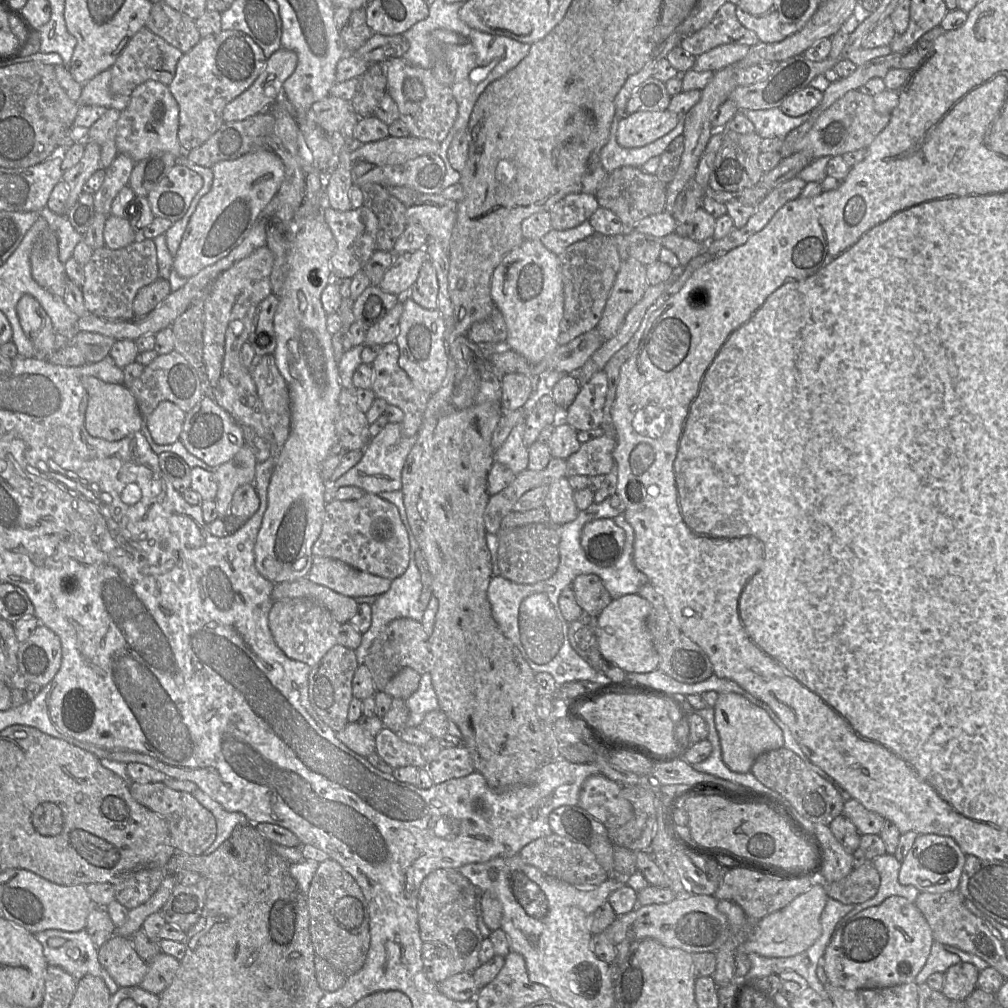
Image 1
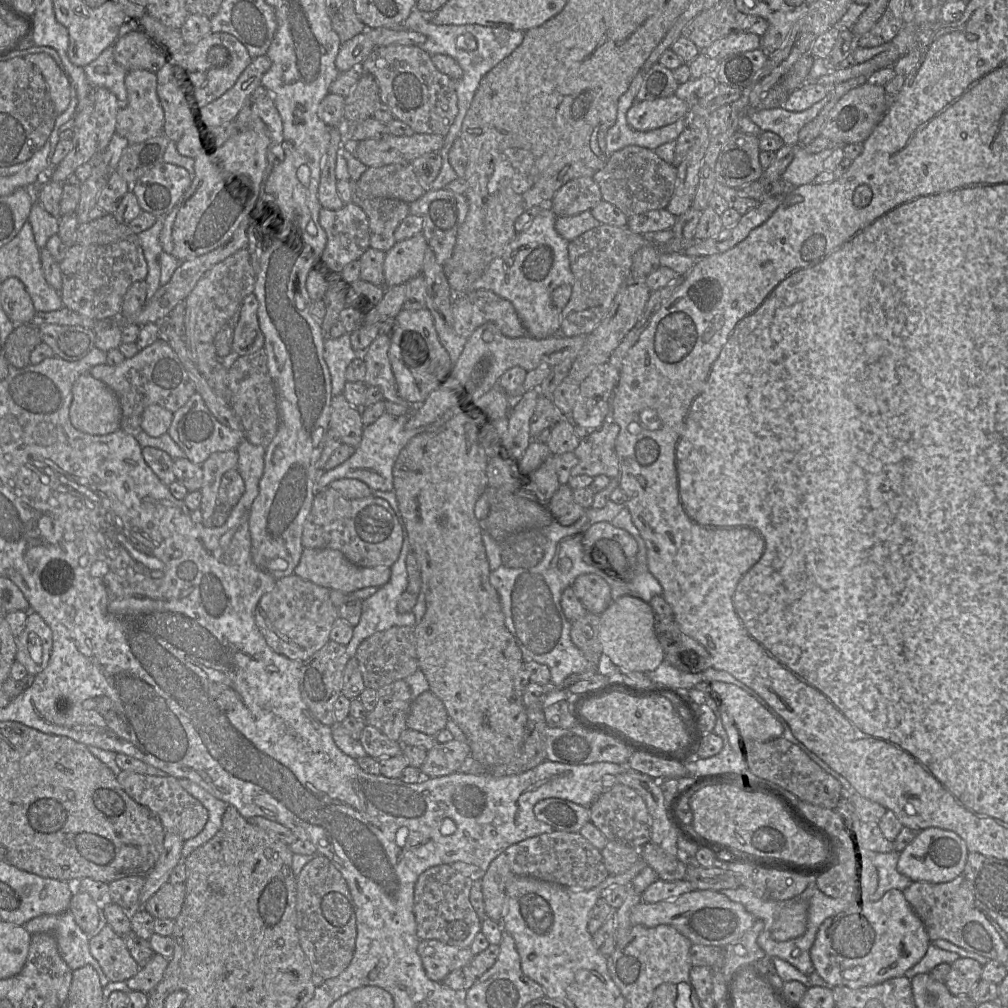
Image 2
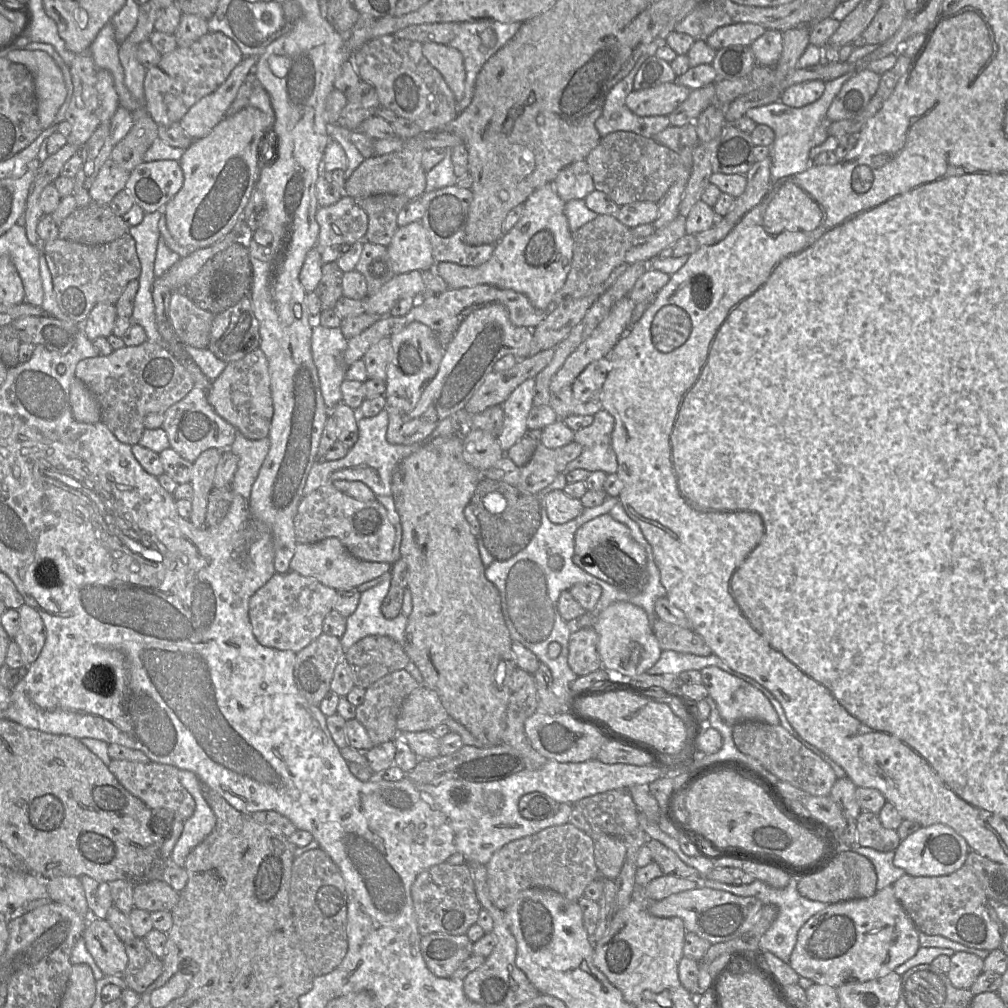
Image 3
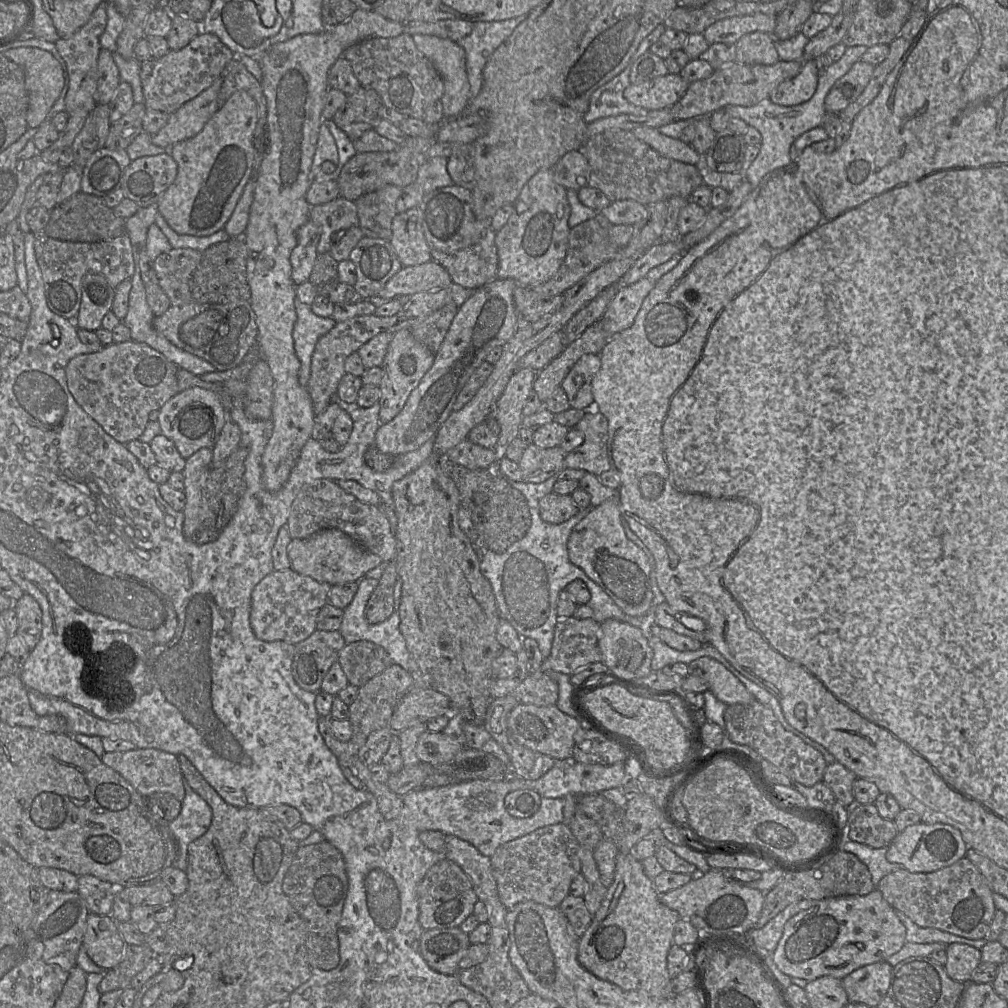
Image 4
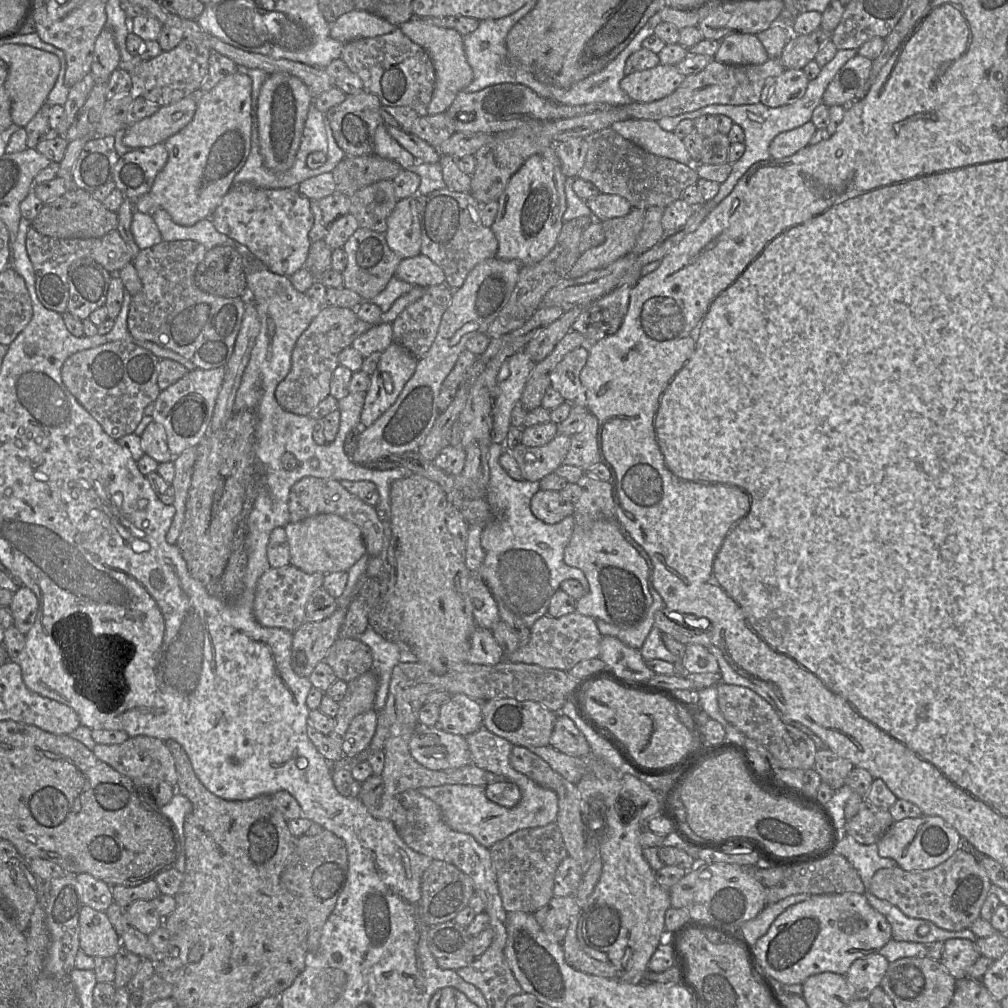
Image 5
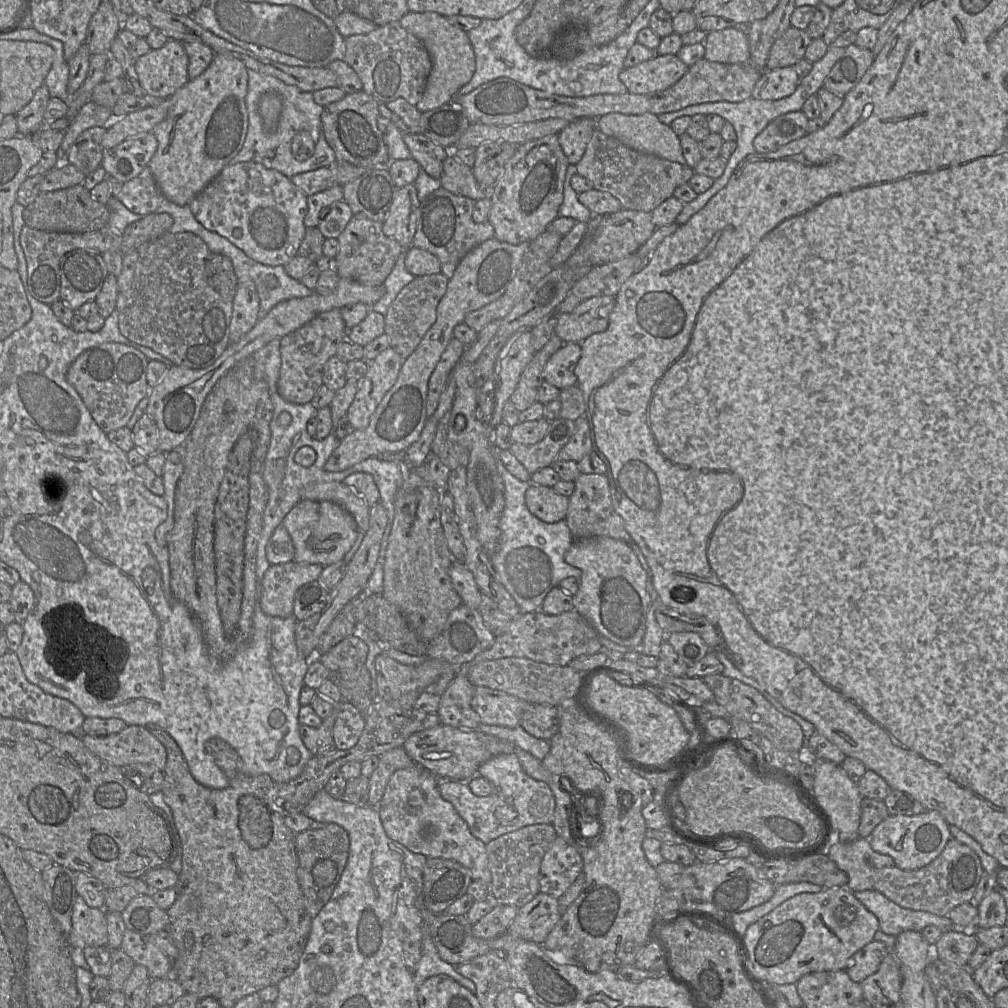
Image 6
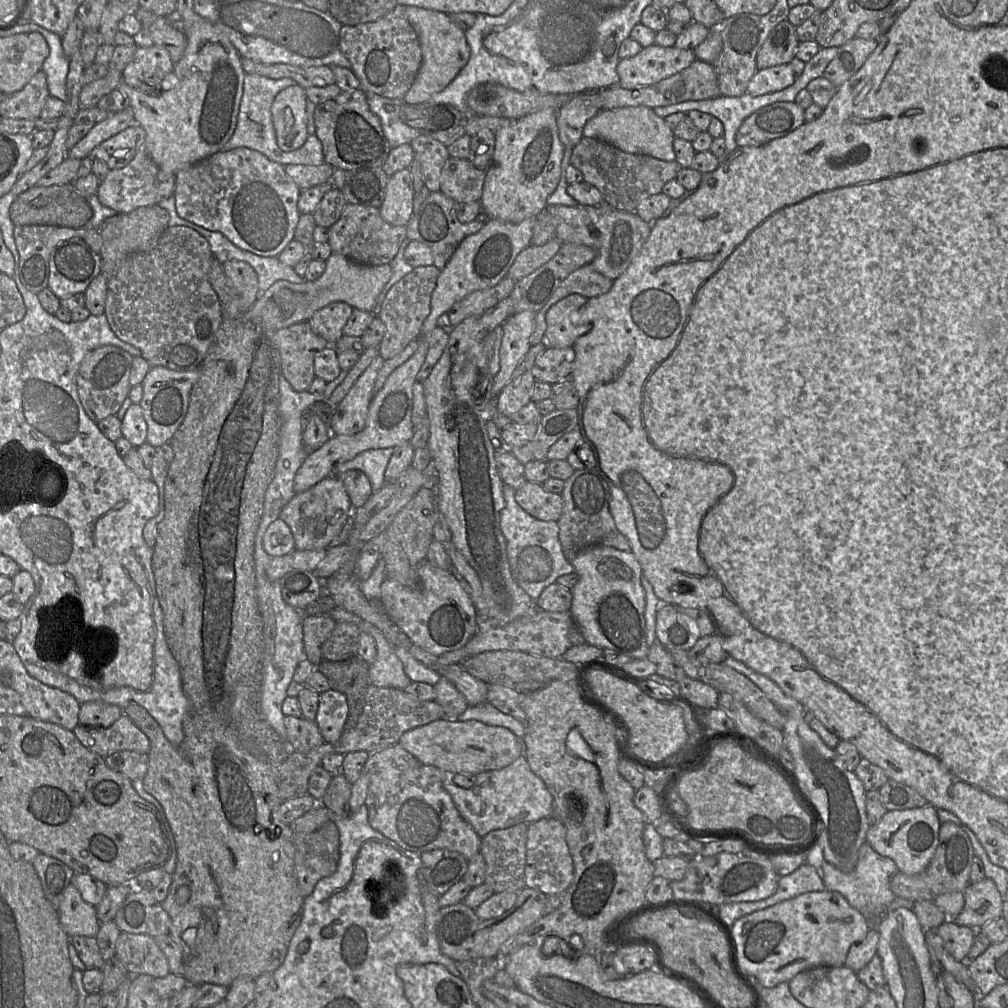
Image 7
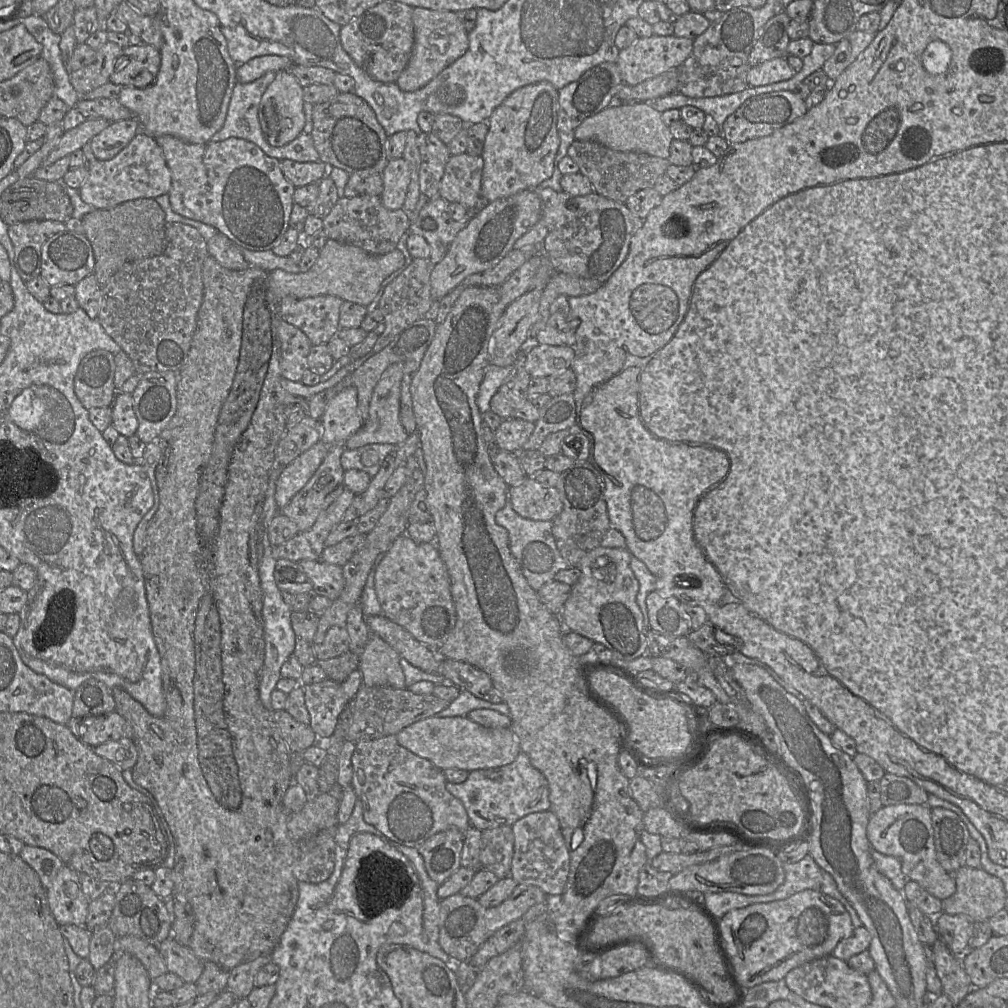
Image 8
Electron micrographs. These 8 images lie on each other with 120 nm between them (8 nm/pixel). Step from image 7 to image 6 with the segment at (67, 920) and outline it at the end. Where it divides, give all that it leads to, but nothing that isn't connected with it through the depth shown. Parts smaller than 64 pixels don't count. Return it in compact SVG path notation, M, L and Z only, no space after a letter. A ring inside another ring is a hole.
M77 896L71 916L72 927L67 942L70 948L107 946L108 931L106 911L92 908Z

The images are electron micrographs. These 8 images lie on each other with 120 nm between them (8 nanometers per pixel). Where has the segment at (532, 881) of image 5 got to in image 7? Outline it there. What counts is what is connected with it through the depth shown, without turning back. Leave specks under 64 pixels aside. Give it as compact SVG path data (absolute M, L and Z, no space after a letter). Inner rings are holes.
M519 823L514 826L490 831L481 838L480 852L486 863L486 879L495 893L514 891L519 893L526 887L526 842L530 823Z

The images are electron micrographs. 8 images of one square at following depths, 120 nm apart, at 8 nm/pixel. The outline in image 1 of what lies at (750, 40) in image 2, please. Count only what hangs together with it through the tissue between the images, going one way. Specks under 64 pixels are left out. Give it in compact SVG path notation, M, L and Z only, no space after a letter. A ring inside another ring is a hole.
M724 44L696 57L693 69L696 71L719 71L745 58L750 47L744 44Z

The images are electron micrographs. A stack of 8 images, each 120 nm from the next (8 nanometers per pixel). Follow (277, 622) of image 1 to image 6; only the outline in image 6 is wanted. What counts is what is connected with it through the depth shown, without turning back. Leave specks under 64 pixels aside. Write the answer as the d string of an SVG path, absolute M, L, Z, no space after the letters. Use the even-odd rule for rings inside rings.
M291 560L270 565L259 585L259 603L262 611L272 617L293 615L296 591L303 585L318 580L323 566Z

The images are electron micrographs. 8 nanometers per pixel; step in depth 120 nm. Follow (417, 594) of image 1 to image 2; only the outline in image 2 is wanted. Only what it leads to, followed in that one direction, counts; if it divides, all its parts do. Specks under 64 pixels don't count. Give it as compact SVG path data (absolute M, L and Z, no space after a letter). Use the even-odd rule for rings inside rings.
M398 559L390 567L389 581L379 587L371 597L362 600L361 617L357 625L353 626L353 635L345 646L349 657L355 658L358 646L371 635L387 630L393 626L414 627L415 615L410 611L399 613L397 602L407 587L406 559Z

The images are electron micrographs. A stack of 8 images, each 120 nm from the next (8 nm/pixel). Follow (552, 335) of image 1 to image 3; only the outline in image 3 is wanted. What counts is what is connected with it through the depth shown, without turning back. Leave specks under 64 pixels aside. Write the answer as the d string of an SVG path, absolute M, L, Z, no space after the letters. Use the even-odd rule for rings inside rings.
M553 183L542 186L524 202L521 218L494 245L488 262L478 267L439 262L435 263L435 272L444 280L448 288L459 289L487 284L501 289L510 289L524 294L536 309L549 312L556 304L555 295L563 287L572 263L573 240L564 213L565 204L555 192Z

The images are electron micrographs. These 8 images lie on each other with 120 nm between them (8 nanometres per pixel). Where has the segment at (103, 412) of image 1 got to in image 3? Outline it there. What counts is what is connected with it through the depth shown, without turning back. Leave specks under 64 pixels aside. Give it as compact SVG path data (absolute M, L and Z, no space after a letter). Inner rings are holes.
M77 378L70 387L70 406L76 421L88 424L101 422L101 410L97 400Z

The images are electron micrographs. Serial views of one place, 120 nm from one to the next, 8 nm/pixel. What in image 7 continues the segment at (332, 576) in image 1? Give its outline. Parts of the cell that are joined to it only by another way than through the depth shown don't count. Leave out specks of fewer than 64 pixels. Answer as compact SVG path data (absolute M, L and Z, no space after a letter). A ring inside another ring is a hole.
M332 474L296 494L282 509L280 518L290 527L298 550L327 549L338 540L353 507L342 478Z

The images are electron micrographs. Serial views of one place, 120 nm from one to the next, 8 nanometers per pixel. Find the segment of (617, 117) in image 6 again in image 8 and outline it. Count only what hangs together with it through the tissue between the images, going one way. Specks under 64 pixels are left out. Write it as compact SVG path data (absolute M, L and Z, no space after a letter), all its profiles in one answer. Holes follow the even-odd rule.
M648 102L610 105L583 120L573 135L575 140L596 141L615 151L644 153L667 159L674 139L669 127L663 122L661 113Z

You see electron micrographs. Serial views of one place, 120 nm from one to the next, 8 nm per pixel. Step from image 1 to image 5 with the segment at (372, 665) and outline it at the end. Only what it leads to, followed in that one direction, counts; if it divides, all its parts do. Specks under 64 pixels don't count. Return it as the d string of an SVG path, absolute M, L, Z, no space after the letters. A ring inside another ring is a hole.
M338 638L330 647L324 661L333 669L337 679L353 681L372 668L372 652L357 639Z

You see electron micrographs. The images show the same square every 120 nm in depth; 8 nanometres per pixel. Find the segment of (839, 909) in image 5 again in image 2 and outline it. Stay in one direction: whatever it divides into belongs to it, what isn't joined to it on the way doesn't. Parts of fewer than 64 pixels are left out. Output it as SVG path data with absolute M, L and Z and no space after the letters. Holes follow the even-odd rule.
M891 889L880 900L853 904L827 918L817 931L810 956L815 971L830 987L846 986L857 989L904 976L908 969L924 957L930 944L931 940L923 922L907 902L903 892Z

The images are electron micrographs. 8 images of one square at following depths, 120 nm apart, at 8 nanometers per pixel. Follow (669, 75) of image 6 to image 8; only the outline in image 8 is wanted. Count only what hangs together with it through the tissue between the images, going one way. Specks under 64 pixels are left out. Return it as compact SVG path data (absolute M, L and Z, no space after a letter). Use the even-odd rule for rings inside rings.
M658 36L639 37L633 44L619 51L617 66L624 84L635 86L677 68L691 55L693 40L685 37Z

